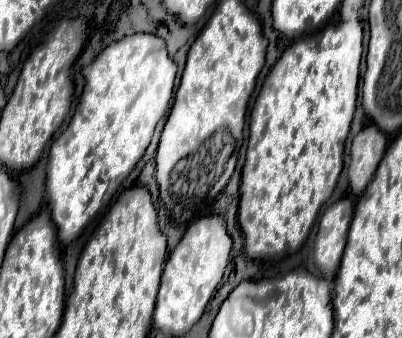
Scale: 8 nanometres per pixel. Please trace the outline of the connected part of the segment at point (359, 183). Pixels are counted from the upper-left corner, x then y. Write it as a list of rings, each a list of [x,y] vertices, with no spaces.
[[[366,125],[352,141],[352,161],[348,169],[350,179],[350,191],[354,195],[360,195],[366,185],[372,181],[376,167],[386,151],[386,135],[376,125]]]

